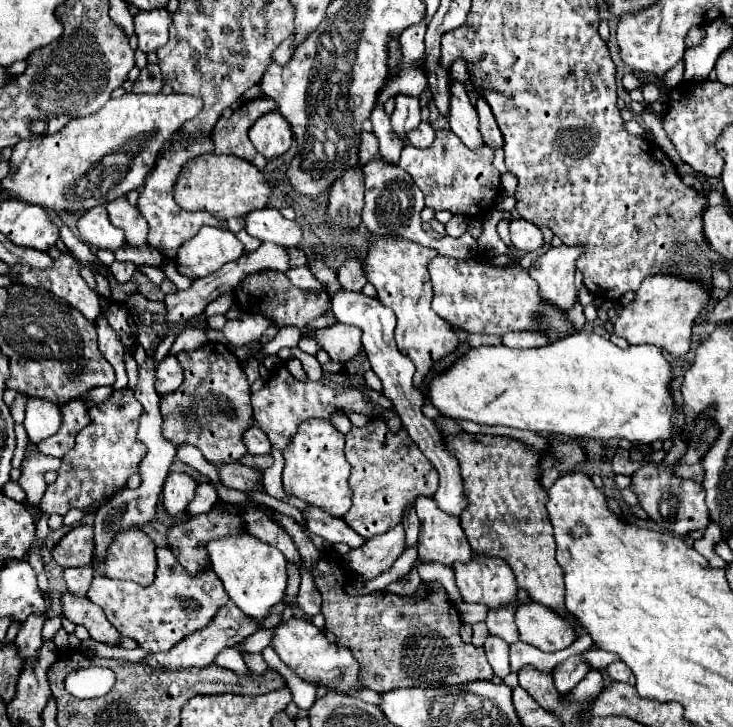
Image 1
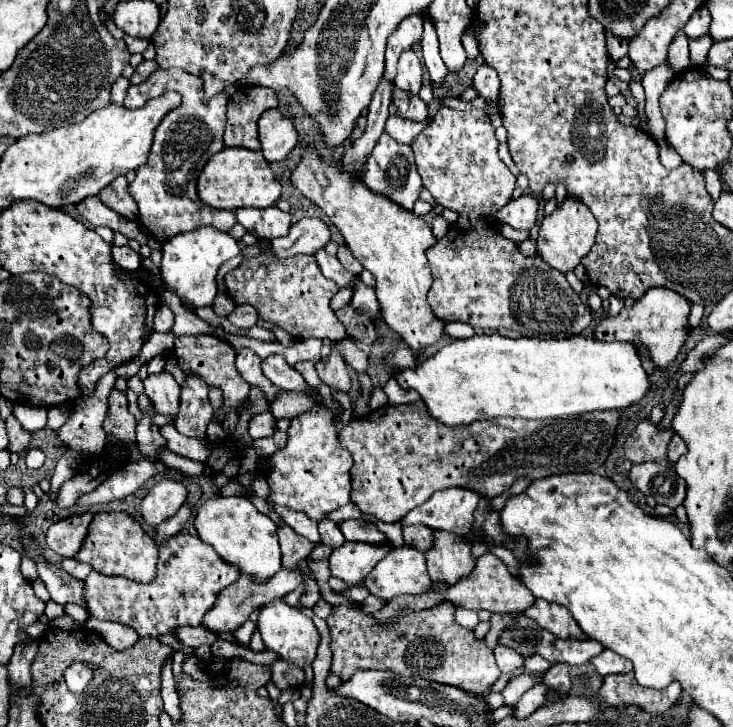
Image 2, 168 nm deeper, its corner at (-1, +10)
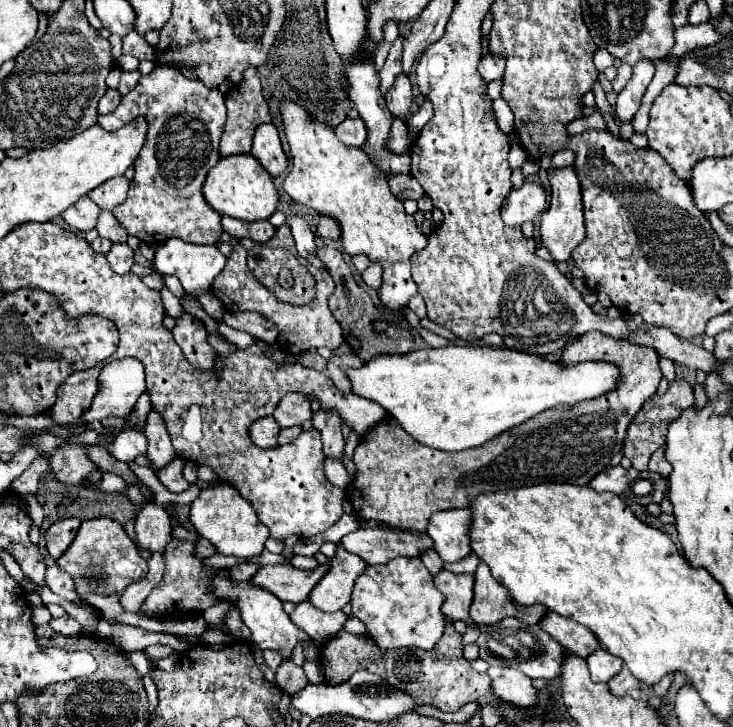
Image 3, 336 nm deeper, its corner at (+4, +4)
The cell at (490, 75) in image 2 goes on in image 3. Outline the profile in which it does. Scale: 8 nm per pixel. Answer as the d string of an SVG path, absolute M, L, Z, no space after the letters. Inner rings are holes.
M493 54L483 56L477 66L477 70L485 82L499 80L503 76L503 68L505 68L505 60L501 56L493 56Z

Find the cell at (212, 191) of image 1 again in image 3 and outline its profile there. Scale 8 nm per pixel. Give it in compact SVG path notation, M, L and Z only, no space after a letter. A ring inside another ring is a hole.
M251 154L223 156L213 170L209 170L203 184L203 196L215 212L239 220L265 220L277 210L279 202L279 194L269 172Z

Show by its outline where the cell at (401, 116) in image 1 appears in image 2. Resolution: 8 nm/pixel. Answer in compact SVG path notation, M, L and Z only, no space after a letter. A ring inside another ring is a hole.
M414 50L402 52L402 56L398 60L398 74L394 78L394 84L396 84L396 88L418 94L418 90L422 86L422 62L414 54Z

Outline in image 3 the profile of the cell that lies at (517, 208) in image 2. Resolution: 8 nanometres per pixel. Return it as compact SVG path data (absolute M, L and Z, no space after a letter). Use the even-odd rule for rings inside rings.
M525 182L521 188L511 190L501 208L501 218L507 226L523 226L535 220L547 206L545 190L537 182Z

